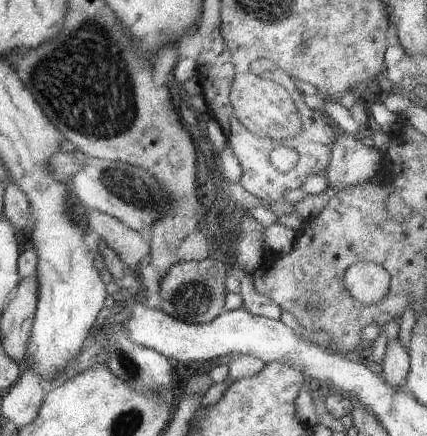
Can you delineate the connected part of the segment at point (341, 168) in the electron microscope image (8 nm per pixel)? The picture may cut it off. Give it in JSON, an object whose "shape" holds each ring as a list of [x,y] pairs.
{"shape":[[[328,113],[326,115],[331,119],[334,126],[334,145],[332,145],[331,162],[326,170],[326,181],[328,188],[339,192],[348,187],[354,187],[358,183],[370,182],[378,175],[382,169],[382,163],[386,155],[382,151],[378,151],[376,147],[367,147],[355,139],[351,133],[341,131],[336,123],[336,118],[331,118]]]}

